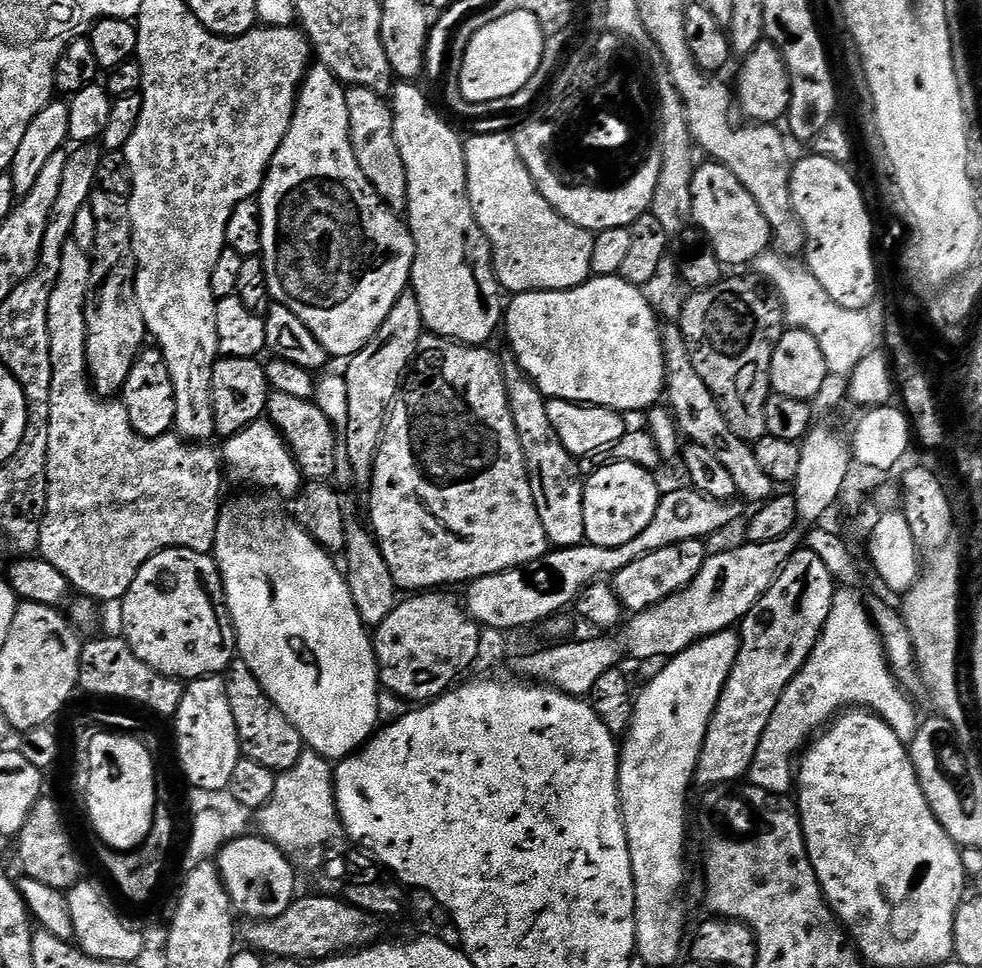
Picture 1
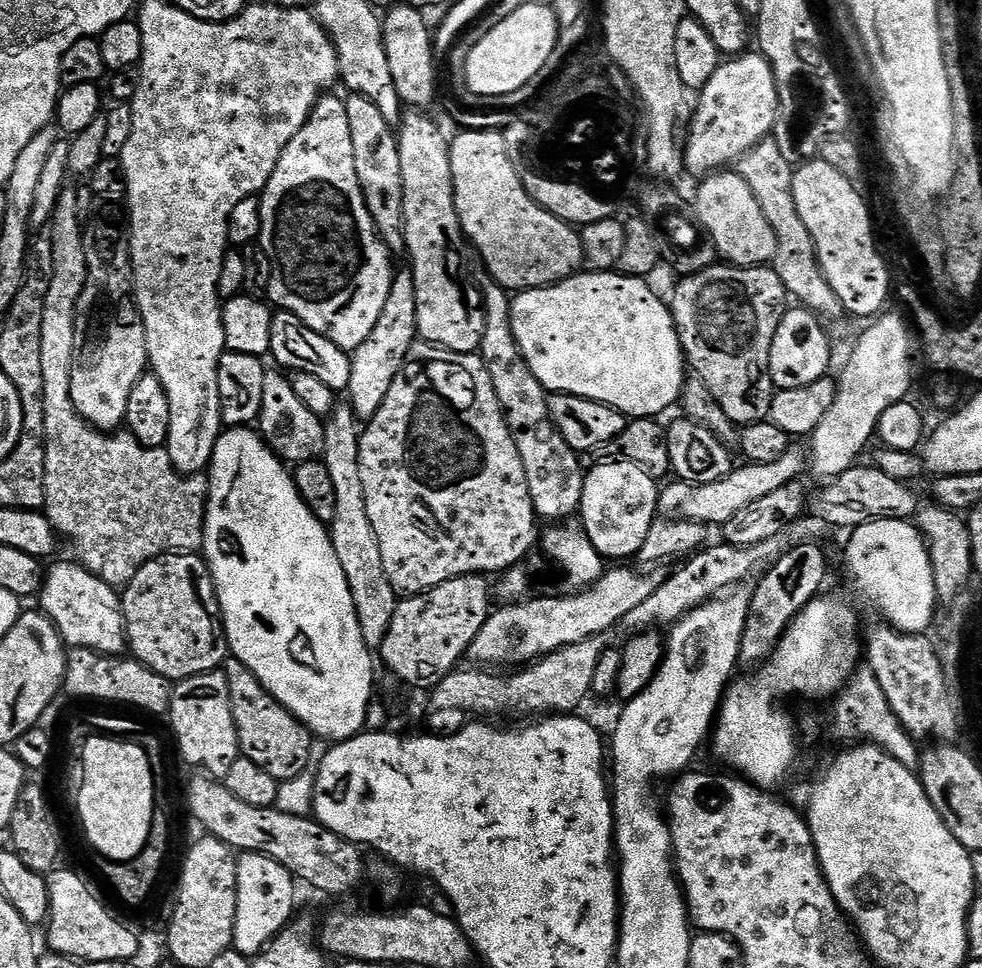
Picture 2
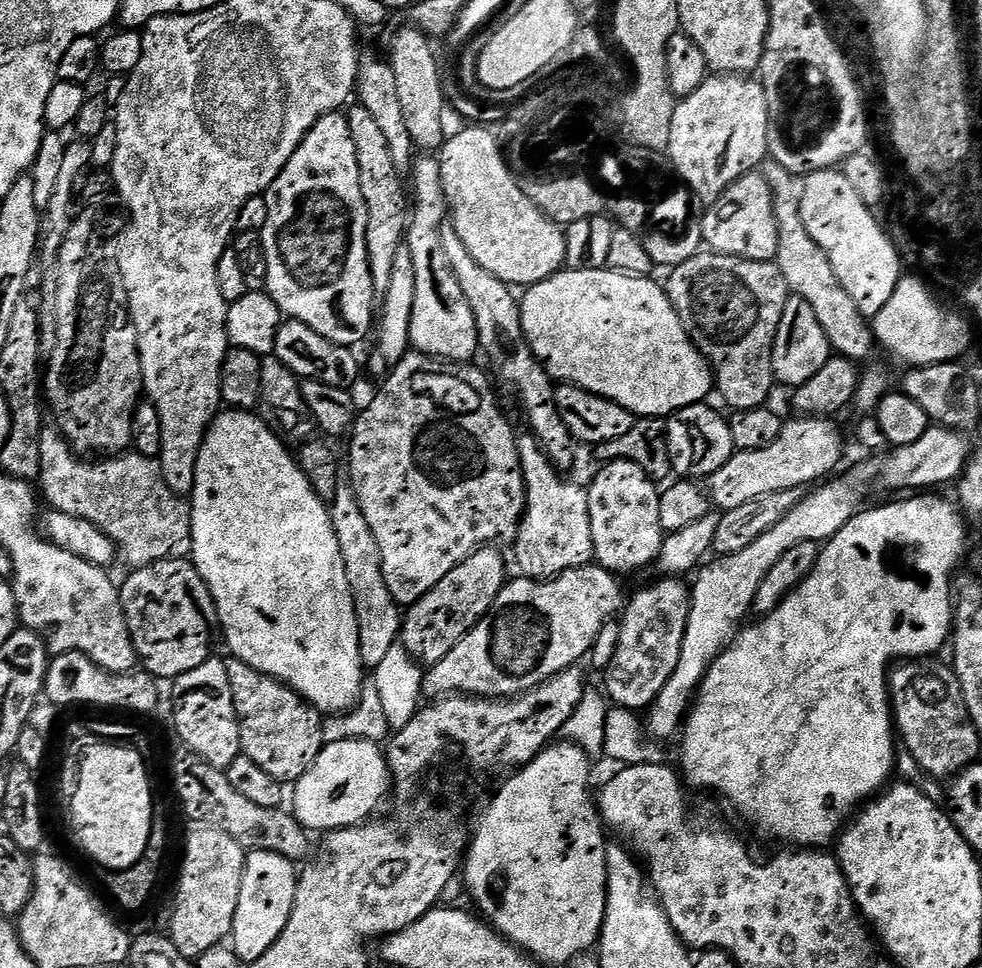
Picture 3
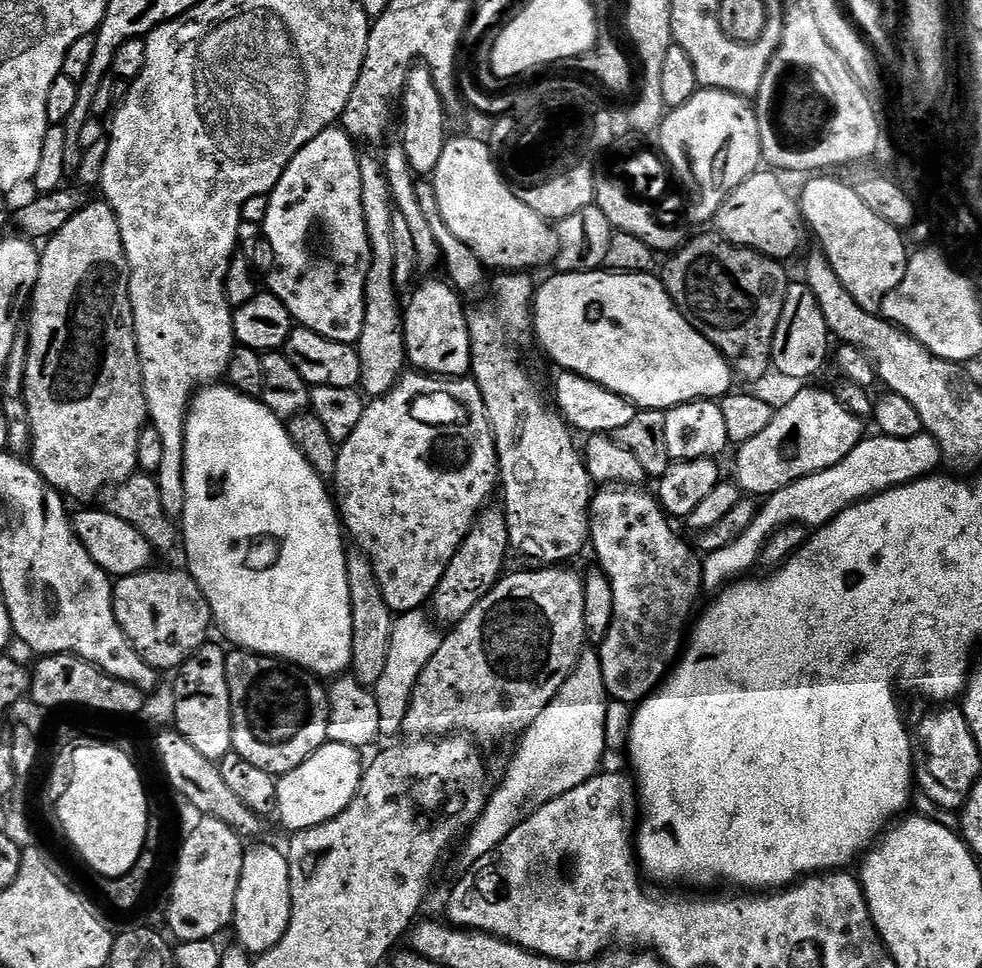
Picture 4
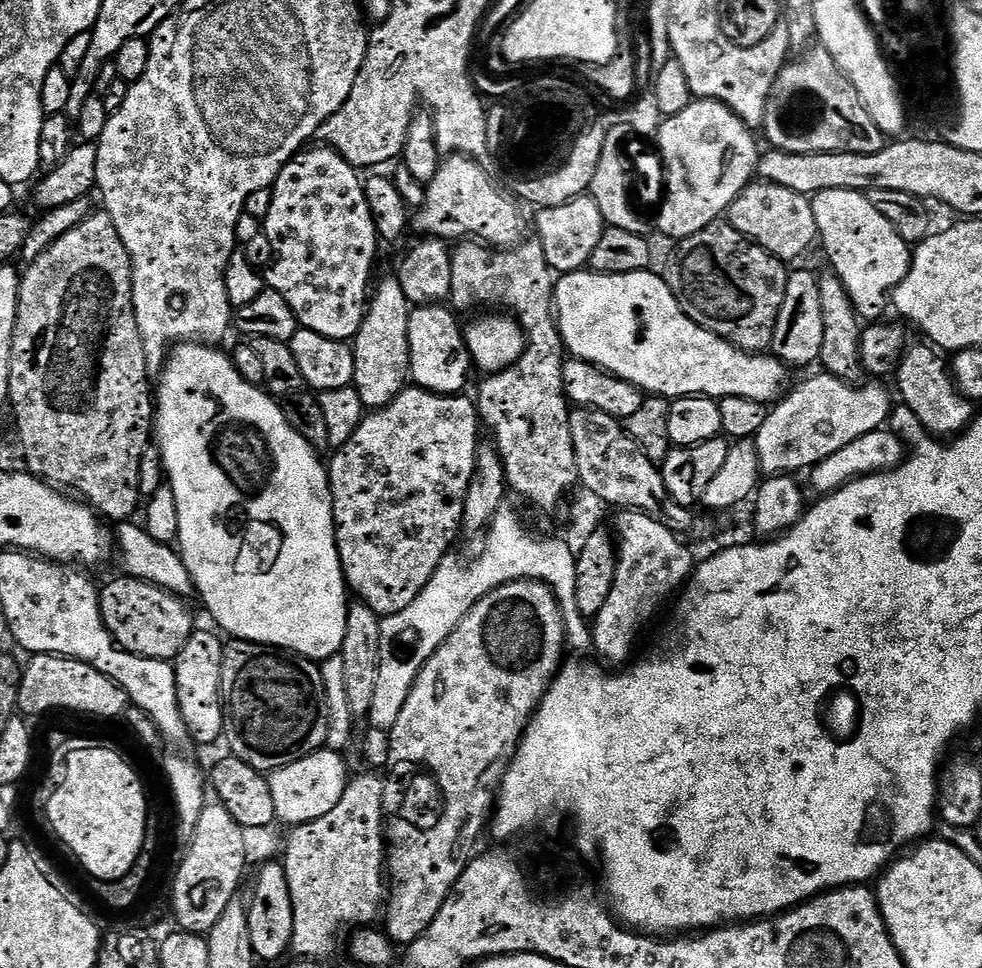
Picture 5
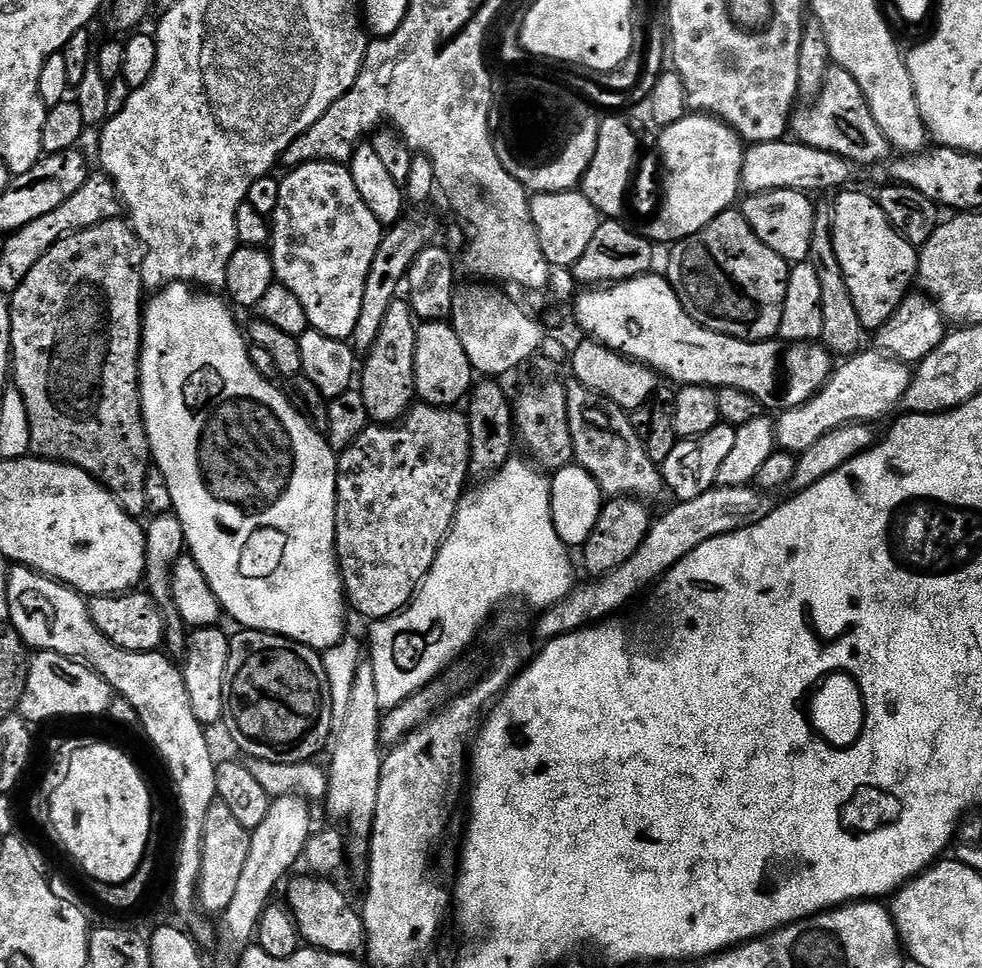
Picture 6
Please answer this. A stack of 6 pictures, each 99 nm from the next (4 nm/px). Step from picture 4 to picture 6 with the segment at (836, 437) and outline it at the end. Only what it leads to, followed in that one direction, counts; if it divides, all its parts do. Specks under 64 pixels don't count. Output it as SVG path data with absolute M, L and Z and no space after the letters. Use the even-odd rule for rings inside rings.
M860 350L847 357L841 363L844 365L833 371L823 390L810 398L810 402L779 413L780 420L778 416L775 421L776 443L783 451L793 454L805 452L834 430L845 428L847 424L872 424L888 415L895 406L897 408L910 386L913 369L879 350L871 351Z

